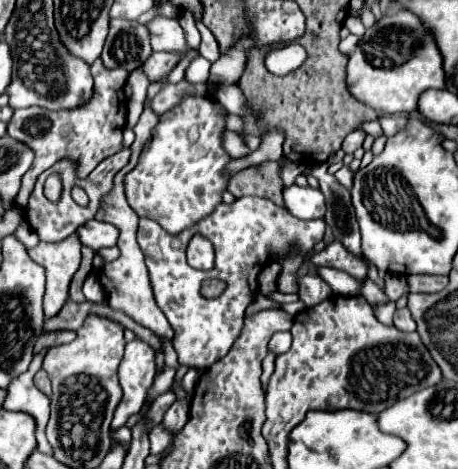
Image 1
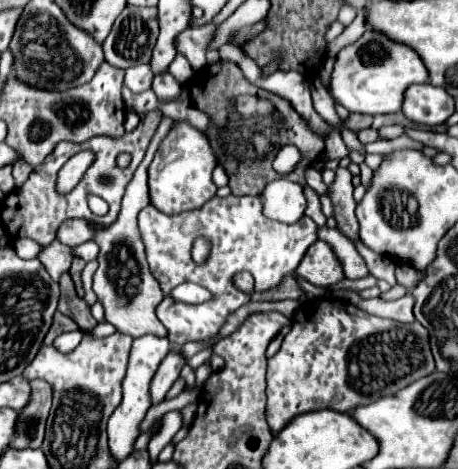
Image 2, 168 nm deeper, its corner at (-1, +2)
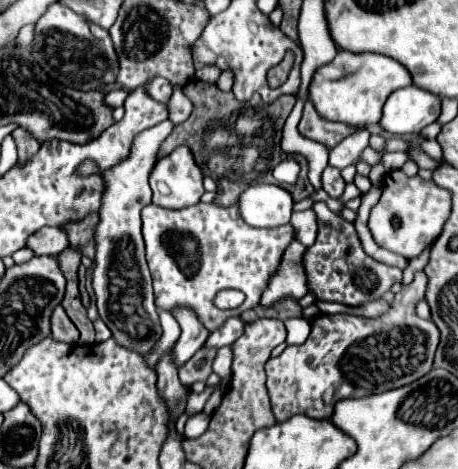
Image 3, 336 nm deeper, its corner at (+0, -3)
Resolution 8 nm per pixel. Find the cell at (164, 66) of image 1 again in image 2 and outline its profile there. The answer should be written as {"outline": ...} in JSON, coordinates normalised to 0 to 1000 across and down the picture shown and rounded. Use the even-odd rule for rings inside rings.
{"outline":[[[317,134],[317,139],[299,139],[299,143],[277,147],[273,151],[273,177],[295,203],[321,194],[330,186],[330,139]]]}

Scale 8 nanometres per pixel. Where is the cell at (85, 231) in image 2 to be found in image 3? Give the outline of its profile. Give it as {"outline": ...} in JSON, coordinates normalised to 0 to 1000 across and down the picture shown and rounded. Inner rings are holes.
{"outline":[[[87,486],[57,512],[57,529],[66,529],[74,546],[131,542],[144,525],[148,525],[148,503],[131,486]]]}

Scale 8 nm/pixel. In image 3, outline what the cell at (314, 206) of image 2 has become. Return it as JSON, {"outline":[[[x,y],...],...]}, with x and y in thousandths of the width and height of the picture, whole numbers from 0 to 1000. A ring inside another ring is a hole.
{"outline":[[[690,431],[686,452],[694,456],[694,503],[690,516],[664,537],[659,563],[668,580],[672,623],[690,631],[694,644],[742,644],[755,652],[786,652],[834,635],[856,606],[878,601],[878,576],[843,567],[808,550],[786,520],[773,478],[755,473],[729,456],[707,431]]]}

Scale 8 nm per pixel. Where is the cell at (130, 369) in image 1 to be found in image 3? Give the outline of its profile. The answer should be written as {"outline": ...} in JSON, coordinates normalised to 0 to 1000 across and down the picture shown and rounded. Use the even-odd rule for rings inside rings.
{"outline":[[[349,661],[349,691],[354,691],[354,704],[358,704],[358,708],[354,708],[354,721],[345,725],[336,751],[323,755],[323,759],[314,759],[319,772],[323,772],[323,780],[332,780],[332,785],[341,780],[341,768],[358,755],[358,746],[362,746],[362,742],[376,742],[376,738],[384,733],[389,716],[393,716],[393,695],[389,695],[384,678],[376,674],[376,665]]]}

